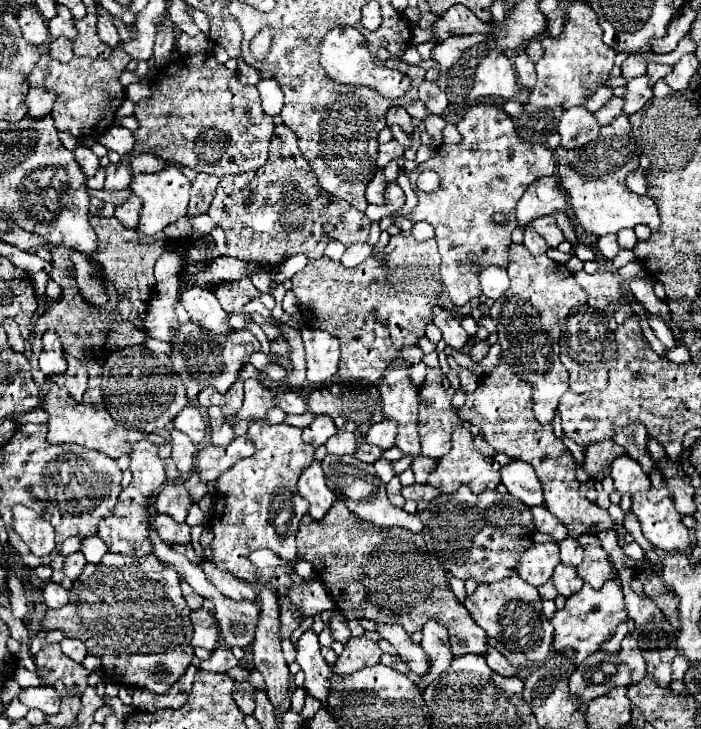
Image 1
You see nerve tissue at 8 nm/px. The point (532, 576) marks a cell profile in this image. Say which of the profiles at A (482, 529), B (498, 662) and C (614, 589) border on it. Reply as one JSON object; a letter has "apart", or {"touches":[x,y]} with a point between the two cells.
{"A":{"touches":[521,555]},"B":"apart","C":"apart"}

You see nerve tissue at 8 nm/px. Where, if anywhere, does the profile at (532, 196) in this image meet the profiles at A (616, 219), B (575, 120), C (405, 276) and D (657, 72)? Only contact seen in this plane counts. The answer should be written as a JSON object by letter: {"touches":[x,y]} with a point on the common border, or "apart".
{"A":{"touches":[564,191]},"B":"apart","C":"apart","D":"apart"}

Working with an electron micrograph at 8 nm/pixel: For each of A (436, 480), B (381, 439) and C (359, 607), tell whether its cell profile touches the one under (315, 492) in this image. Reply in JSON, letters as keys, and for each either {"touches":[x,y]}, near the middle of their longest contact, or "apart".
{"A":"apart","B":"apart","C":{"touches":[326,512]}}

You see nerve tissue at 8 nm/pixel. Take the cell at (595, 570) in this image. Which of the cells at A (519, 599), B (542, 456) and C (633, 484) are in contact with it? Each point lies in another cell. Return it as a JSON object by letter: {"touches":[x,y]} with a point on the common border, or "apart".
{"A":"apart","B":{"touches":[586,534]},"C":"apart"}

